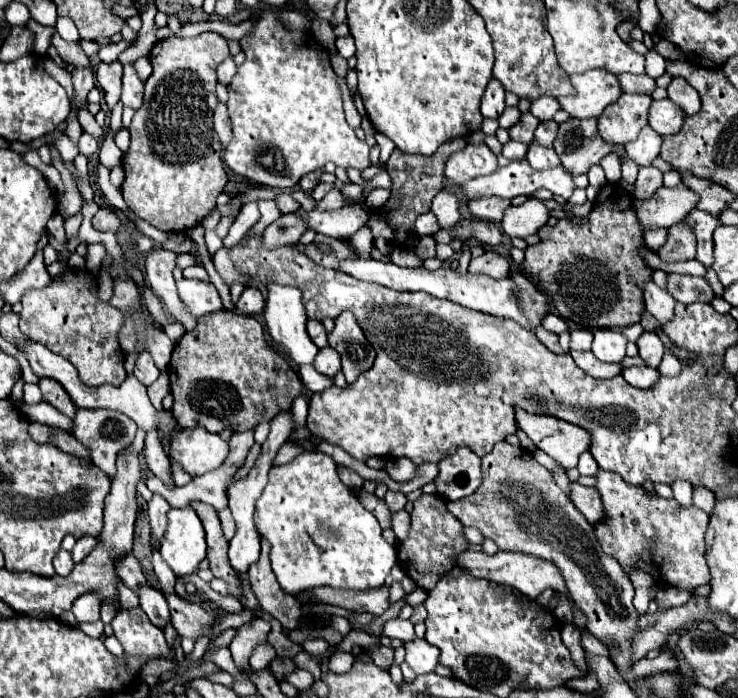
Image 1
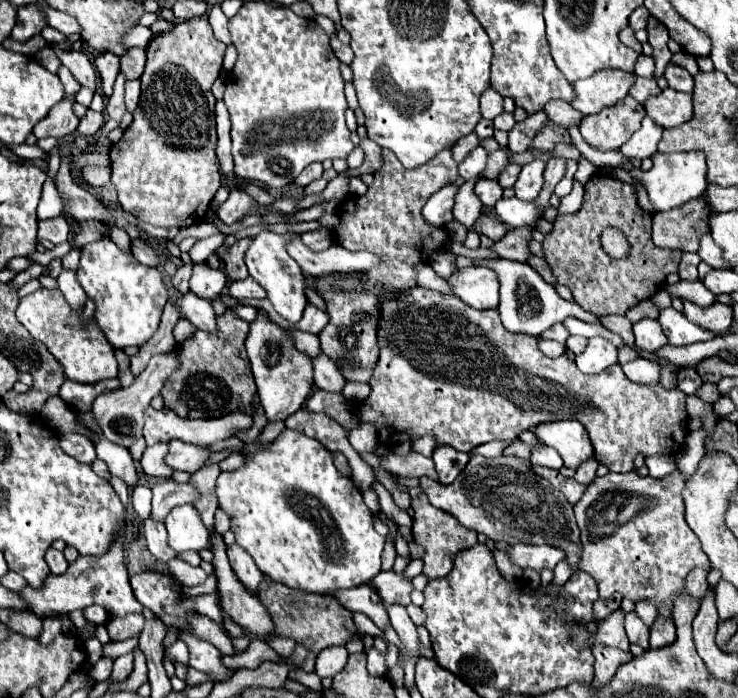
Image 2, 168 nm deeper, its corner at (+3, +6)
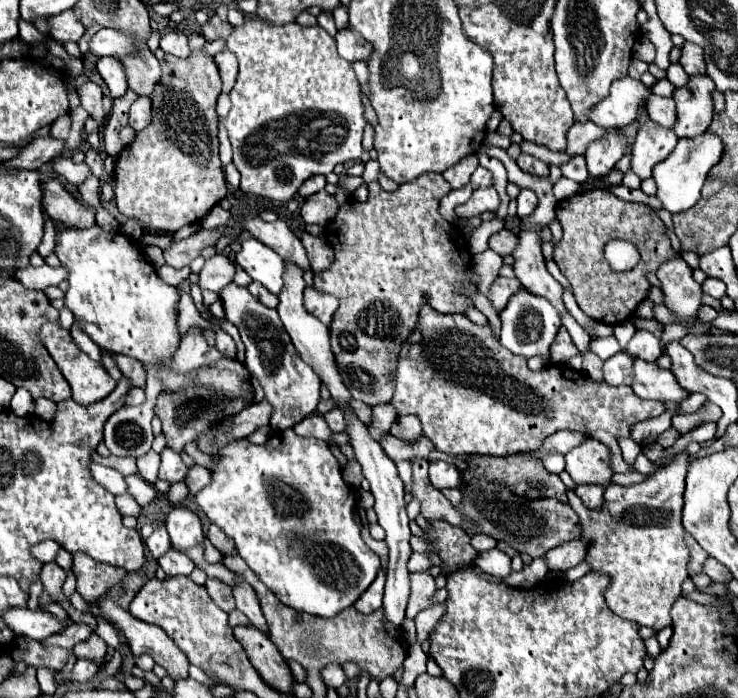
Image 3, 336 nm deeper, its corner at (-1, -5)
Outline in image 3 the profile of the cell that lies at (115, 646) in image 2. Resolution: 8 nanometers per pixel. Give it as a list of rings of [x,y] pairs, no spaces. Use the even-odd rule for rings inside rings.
[[[112,597],[100,599],[100,601],[98,601],[98,609],[102,611],[102,615],[104,615],[106,619],[110,619],[114,625],[118,625],[118,627],[122,629],[122,633],[124,633],[124,637],[126,637],[126,641],[128,641],[128,647],[132,645],[132,655],[134,655],[134,657],[138,657],[138,655],[142,655],[142,653],[152,655],[152,659],[154,659],[158,665],[162,665],[174,681],[188,677],[188,665],[190,665],[190,663],[188,663],[186,655],[176,647],[176,643],[174,643],[158,625],[150,625],[150,623],[146,623],[146,621],[140,621],[140,619],[132,617],[130,611],[122,609],[122,607],[118,605],[118,601],[112,599]]]

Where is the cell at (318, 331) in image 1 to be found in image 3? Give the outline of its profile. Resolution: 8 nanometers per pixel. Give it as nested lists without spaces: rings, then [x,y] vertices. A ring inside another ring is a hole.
[[[306,287],[304,289],[304,307],[308,313],[318,317],[326,327],[330,327],[338,301],[334,301],[332,295],[322,295],[322,293],[314,291],[312,287]]]

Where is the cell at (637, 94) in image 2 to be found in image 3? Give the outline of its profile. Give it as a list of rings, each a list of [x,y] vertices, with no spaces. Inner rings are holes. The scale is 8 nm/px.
[[[650,95],[646,101],[646,111],[650,115],[650,119],[654,119],[658,125],[662,127],[672,127],[674,119],[676,119],[676,111],[674,111],[674,101],[666,99],[666,97],[658,97],[658,95]]]

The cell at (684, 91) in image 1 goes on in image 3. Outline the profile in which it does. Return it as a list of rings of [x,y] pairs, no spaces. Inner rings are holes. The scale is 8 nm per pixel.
[[[674,63],[674,65],[670,65],[670,67],[668,67],[668,75],[666,75],[666,79],[668,79],[676,89],[678,89],[678,87],[686,87],[690,77],[682,71],[682,65]]]

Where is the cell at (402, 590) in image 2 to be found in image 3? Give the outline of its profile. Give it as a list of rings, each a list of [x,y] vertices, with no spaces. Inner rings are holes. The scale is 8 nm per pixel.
[[[428,571],[422,573],[410,573],[410,597],[408,597],[408,607],[406,607],[406,617],[414,619],[418,611],[430,607],[430,599],[436,591],[434,577],[430,577]]]

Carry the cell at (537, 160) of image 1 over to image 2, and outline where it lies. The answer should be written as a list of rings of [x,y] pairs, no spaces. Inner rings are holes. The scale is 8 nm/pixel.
[[[534,160],[526,166],[522,166],[522,172],[514,184],[514,192],[516,192],[516,198],[528,202],[528,200],[534,200],[542,188],[542,172],[544,172],[544,166],[546,162],[542,160]]]

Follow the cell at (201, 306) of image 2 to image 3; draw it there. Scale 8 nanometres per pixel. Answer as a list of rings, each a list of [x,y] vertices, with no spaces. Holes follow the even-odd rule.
[[[216,329],[216,349],[226,353],[228,357],[234,357],[236,355],[236,345],[234,345],[234,339],[224,333],[222,329]]]

